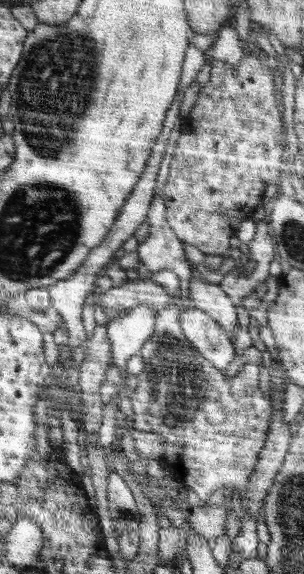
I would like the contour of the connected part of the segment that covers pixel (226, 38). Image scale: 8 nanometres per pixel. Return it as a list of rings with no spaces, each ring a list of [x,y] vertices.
[[[232,23],[220,28],[218,31],[218,38],[214,41],[211,51],[207,50],[207,61],[211,65],[214,61],[223,60],[225,63],[237,65],[245,54],[258,54],[258,45],[253,46],[250,40],[247,43],[239,40],[237,30]]]

